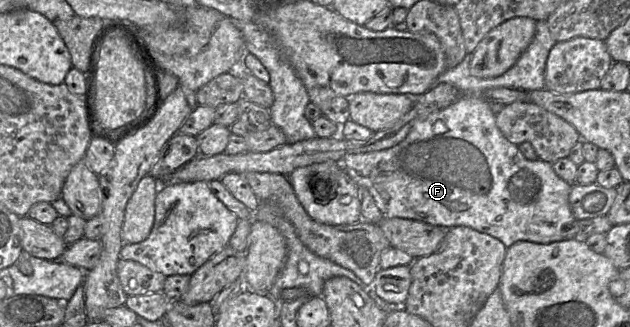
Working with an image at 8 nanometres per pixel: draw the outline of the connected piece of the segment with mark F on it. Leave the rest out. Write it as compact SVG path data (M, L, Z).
M546 21L536 22L535 36L528 48L521 54L516 63L500 76L493 78L477 78L470 73L471 53L455 67L446 69L437 79L437 82L444 82L453 85L461 92L461 98L446 108L435 111L427 116L417 120L411 127L403 140L396 145L378 151L347 154L342 159L344 170L360 189L367 189L372 195L377 208L383 214L384 218L405 218L421 221L433 226L450 229L456 226L466 226L476 231L488 234L500 240L507 248L518 241L529 241L539 244L546 244L554 241L566 239L566 231L575 222L574 215L569 204L569 193L573 184L561 179L554 171L552 164L541 159L528 160L518 149L516 144L509 142L500 132L496 125L496 117L491 109L491 104L483 98L483 93L489 89L505 87L519 89L523 91L533 91L545 88L545 67L548 54L556 41L548 29Z

